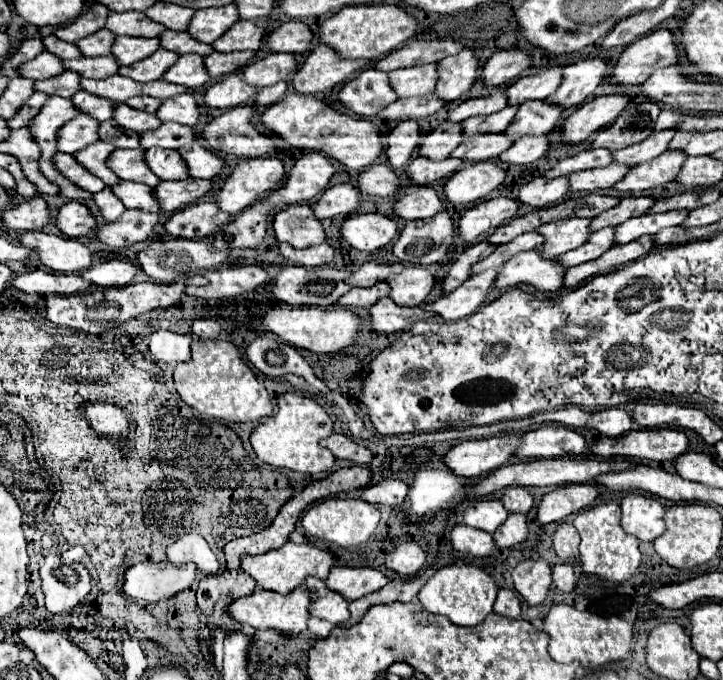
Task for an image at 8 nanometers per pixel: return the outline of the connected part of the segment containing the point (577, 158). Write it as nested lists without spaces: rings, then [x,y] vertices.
[[[589,149],[589,151],[581,151],[565,161],[559,161],[553,169],[549,169],[545,173],[547,179],[555,179],[555,177],[563,177],[563,175],[571,175],[575,171],[585,171],[585,169],[597,169],[597,167],[605,167],[611,163],[611,151],[603,151],[603,149]]]

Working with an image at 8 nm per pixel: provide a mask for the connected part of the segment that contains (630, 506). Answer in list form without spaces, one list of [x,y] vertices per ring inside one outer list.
[[[629,493],[625,495],[621,509],[621,527],[639,541],[655,541],[661,531],[665,531],[665,507],[659,499],[641,493]]]

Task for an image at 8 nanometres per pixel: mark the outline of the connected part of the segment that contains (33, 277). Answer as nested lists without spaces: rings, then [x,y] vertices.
[[[35,269],[31,273],[25,273],[21,277],[15,277],[11,287],[25,291],[25,293],[35,293],[41,297],[47,295],[73,295],[87,291],[87,285],[79,275],[61,275],[61,273],[45,273],[41,269]]]

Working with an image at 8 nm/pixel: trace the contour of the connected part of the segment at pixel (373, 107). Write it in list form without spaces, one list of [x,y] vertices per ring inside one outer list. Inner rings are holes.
[[[373,67],[361,71],[355,79],[347,81],[337,93],[337,101],[355,115],[377,115],[383,107],[393,103],[397,95],[389,89],[387,73]]]

